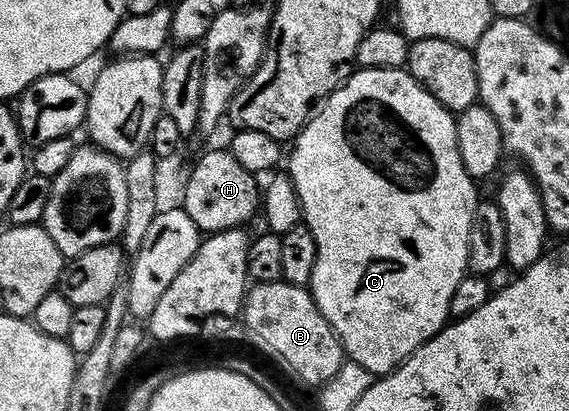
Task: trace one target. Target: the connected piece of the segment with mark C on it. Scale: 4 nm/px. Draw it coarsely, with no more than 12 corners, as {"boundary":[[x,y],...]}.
{"boundary":[[357,68],[291,142],[310,292],[391,373],[449,320],[456,118]]}

